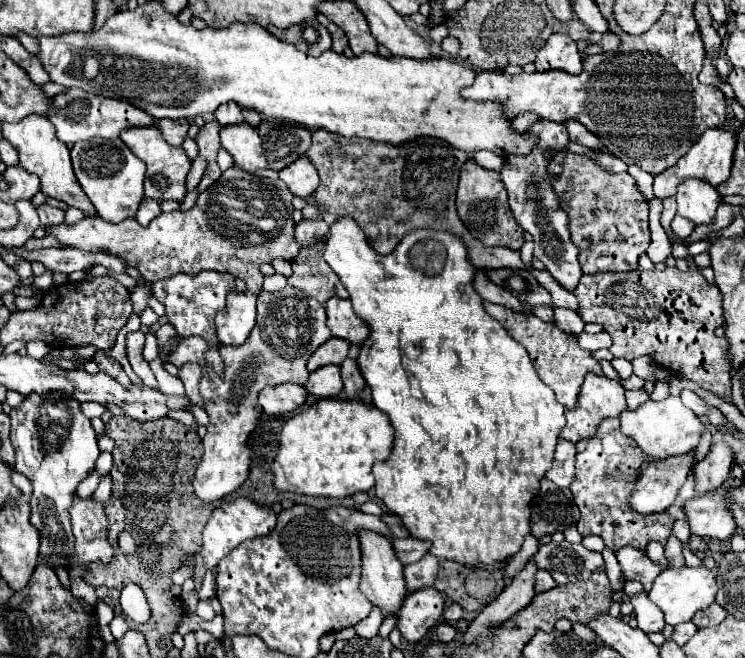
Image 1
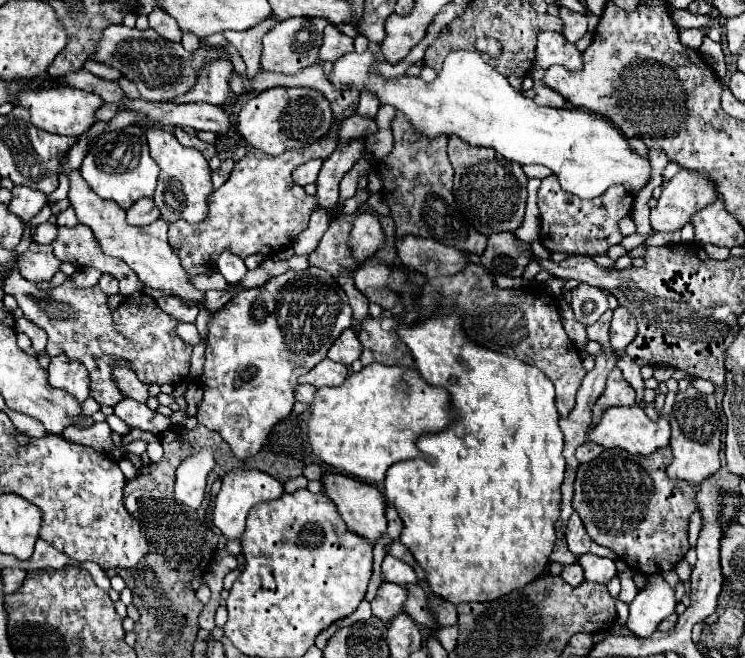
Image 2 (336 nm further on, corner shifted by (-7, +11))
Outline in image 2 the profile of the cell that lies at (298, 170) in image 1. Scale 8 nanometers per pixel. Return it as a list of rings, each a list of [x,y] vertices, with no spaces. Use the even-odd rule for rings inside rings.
[[[311,159],[303,165],[299,165],[295,171],[293,171],[293,181],[297,185],[307,185],[307,183],[315,183],[317,181],[317,175],[321,171],[321,165],[323,161],[321,159]]]

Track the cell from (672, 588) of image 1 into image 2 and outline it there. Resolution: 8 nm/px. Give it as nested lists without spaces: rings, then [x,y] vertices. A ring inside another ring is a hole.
[[[651,575],[651,585],[637,593],[633,603],[629,605],[627,629],[631,635],[639,639],[647,639],[653,635],[657,625],[675,611],[675,591],[663,581],[661,575]]]

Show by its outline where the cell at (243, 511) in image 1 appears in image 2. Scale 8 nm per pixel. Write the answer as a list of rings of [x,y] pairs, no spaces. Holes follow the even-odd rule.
[[[233,469],[223,477],[221,491],[215,497],[215,521],[213,523],[225,537],[239,539],[245,531],[245,517],[247,517],[249,509],[257,503],[279,499],[281,495],[283,495],[283,485],[275,477],[271,477],[263,471],[257,471],[257,469],[249,469],[249,471]]]

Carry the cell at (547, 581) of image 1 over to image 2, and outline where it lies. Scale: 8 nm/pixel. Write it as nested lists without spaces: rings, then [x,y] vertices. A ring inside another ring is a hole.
[[[575,563],[575,565],[565,565],[561,577],[563,577],[569,585],[573,585],[573,587],[579,585],[579,583],[583,583],[583,579],[585,579],[585,577],[583,577],[583,571],[581,571],[581,565],[577,565],[577,563]]]

